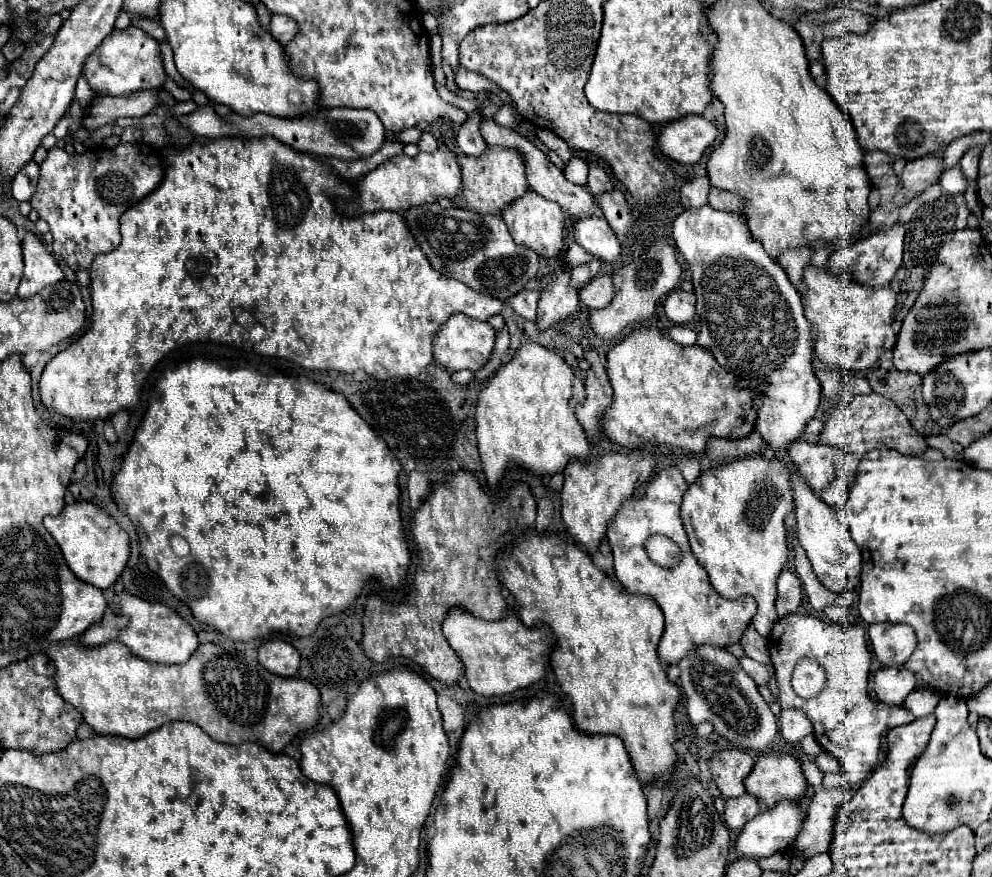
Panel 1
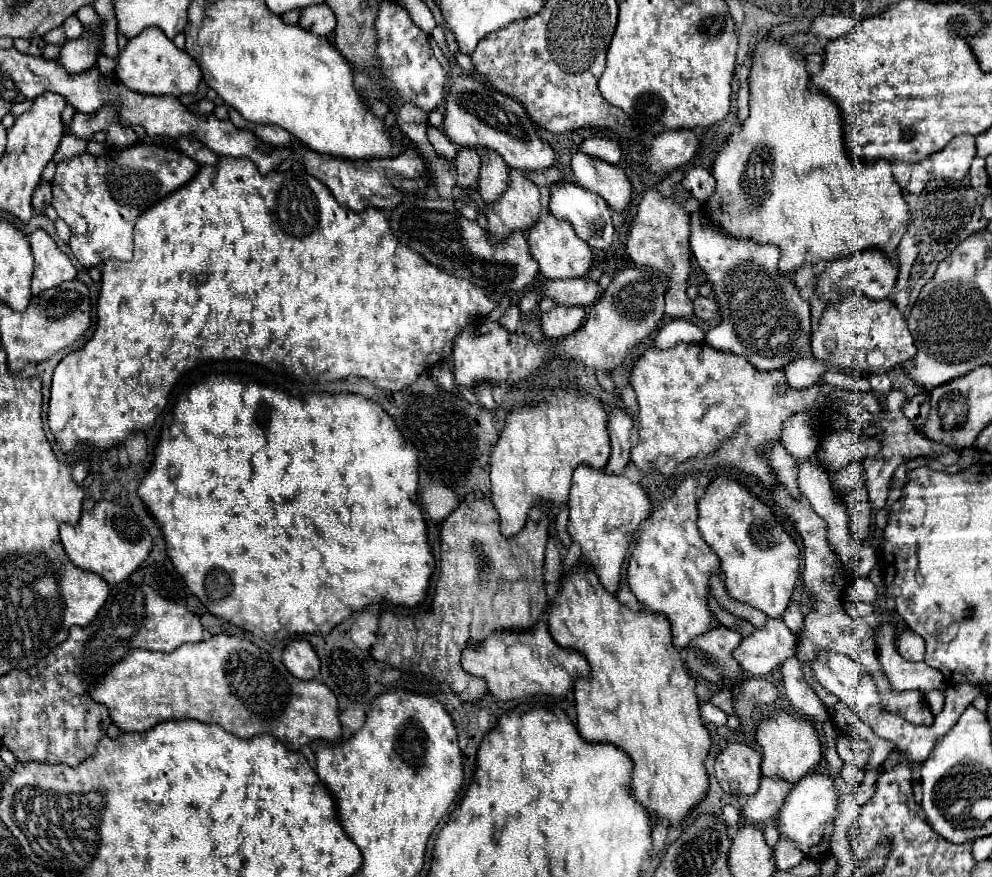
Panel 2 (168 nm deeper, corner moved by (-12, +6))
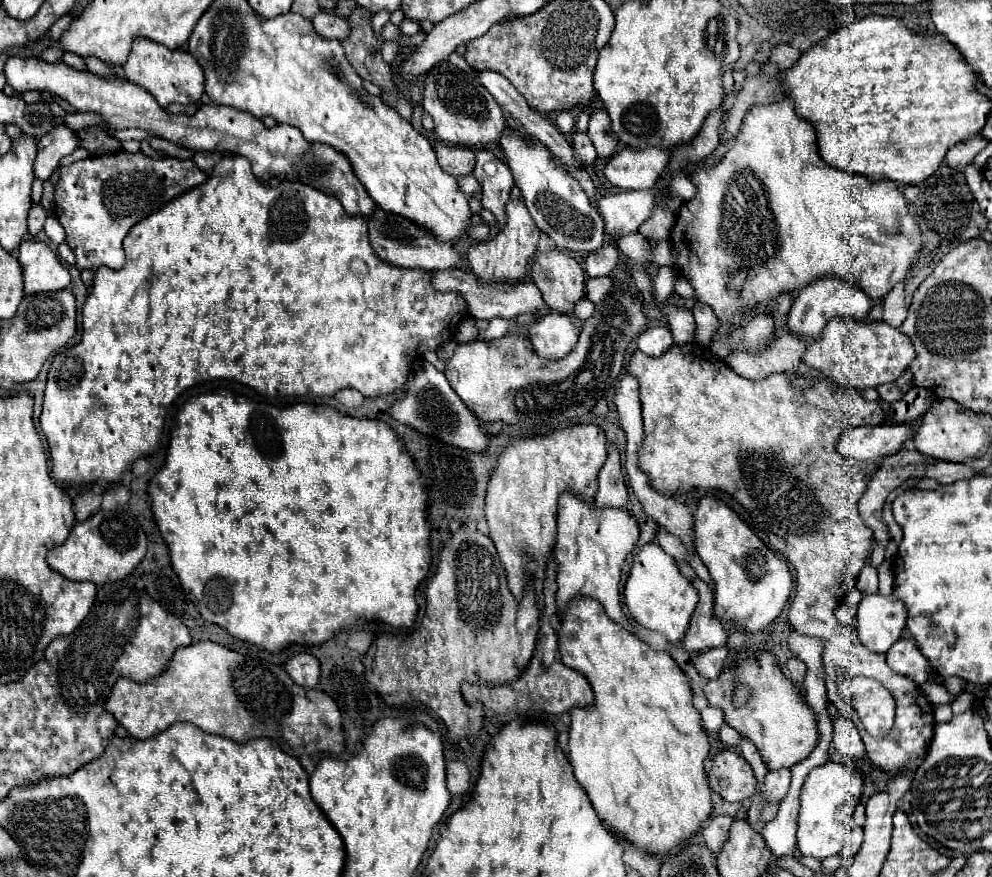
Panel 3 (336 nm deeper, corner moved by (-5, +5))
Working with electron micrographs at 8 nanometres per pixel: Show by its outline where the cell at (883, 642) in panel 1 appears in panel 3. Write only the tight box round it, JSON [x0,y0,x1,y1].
[887,638,931,684]

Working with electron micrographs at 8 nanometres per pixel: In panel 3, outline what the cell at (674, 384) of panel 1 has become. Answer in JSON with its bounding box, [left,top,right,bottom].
[627,342,933,776]

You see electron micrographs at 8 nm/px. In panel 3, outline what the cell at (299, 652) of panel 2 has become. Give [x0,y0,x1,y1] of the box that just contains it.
[283,652,319,688]

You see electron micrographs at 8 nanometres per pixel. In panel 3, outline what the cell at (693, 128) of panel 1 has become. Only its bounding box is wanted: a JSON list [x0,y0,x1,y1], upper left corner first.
[605,146,671,190]

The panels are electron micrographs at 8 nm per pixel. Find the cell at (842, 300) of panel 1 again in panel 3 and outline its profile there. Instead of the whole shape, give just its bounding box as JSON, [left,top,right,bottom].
[803,316,915,390]

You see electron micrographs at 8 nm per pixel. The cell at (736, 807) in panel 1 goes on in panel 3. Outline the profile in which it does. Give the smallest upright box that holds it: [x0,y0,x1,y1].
[759,770,791,804]

